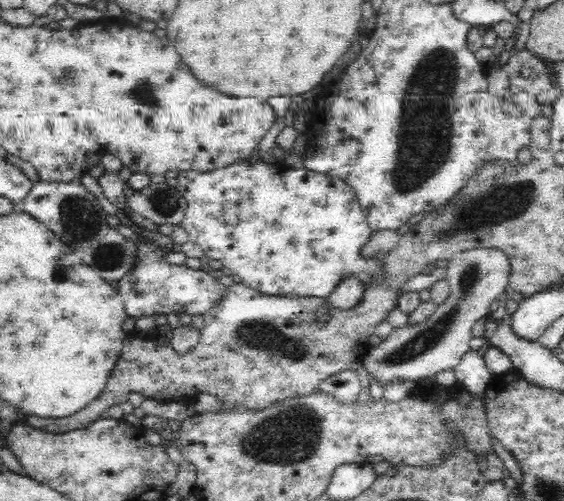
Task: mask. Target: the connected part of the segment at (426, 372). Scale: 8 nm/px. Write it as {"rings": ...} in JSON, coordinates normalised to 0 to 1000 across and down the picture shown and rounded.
{"rings":[[[835,497],[807,509],[793,527],[791,557],[794,559],[796,589],[771,615],[771,623],[738,649],[720,649],[697,657],[690,671],[670,691],[656,691],[644,711],[640,725],[651,735],[654,754],[667,754],[679,770],[693,758],[734,758],[738,764],[750,754],[775,752],[784,743],[798,743],[803,731],[814,727],[817,711],[832,699],[832,681],[837,671],[837,655],[842,643],[862,631],[871,603],[902,577],[902,521],[895,505],[885,497]]]}

